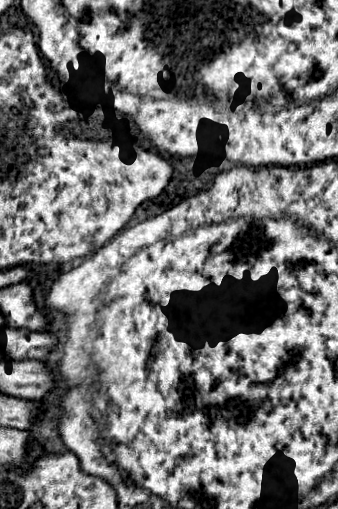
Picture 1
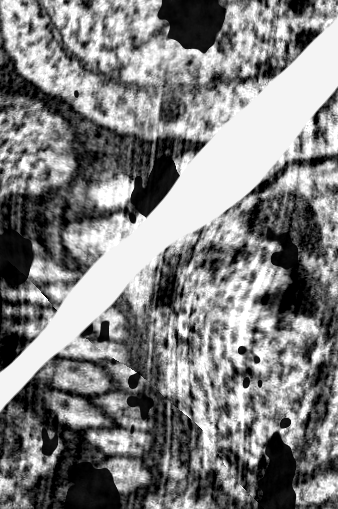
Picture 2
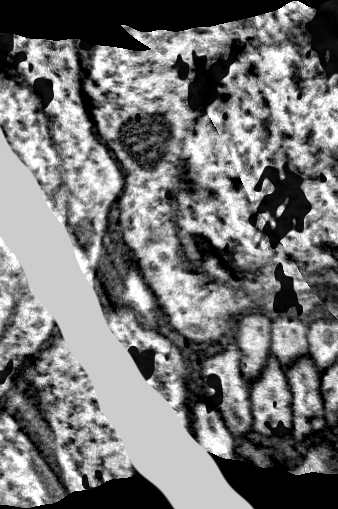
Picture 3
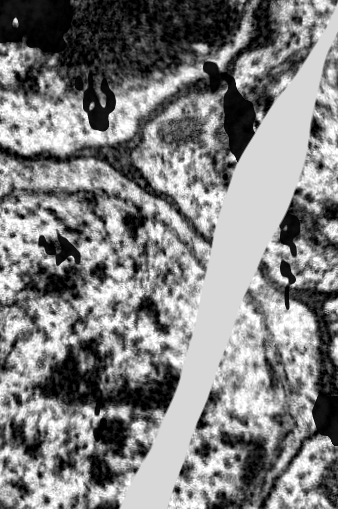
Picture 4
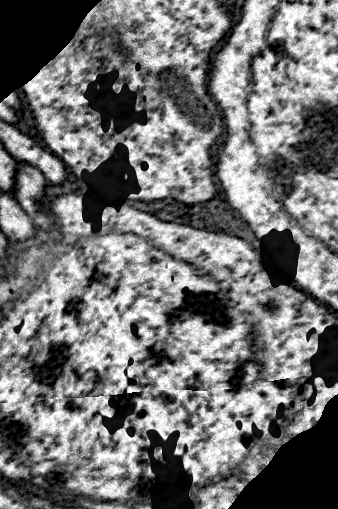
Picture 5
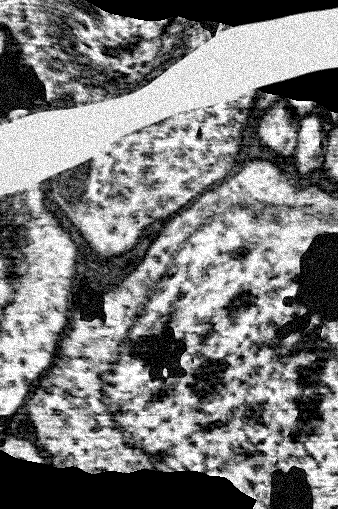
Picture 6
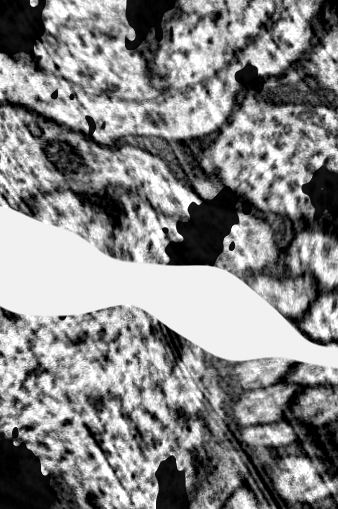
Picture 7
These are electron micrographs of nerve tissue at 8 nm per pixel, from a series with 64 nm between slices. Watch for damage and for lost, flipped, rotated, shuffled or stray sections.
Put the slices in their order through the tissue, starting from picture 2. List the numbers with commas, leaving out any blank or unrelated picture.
2, 3, 7, 5, 1, 6, 4

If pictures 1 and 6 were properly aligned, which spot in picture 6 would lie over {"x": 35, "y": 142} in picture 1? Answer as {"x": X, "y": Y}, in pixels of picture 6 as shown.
{"x": 102, "y": 74}

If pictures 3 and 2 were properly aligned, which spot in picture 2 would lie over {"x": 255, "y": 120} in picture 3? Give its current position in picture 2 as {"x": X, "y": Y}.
{"x": 267, "y": 332}

